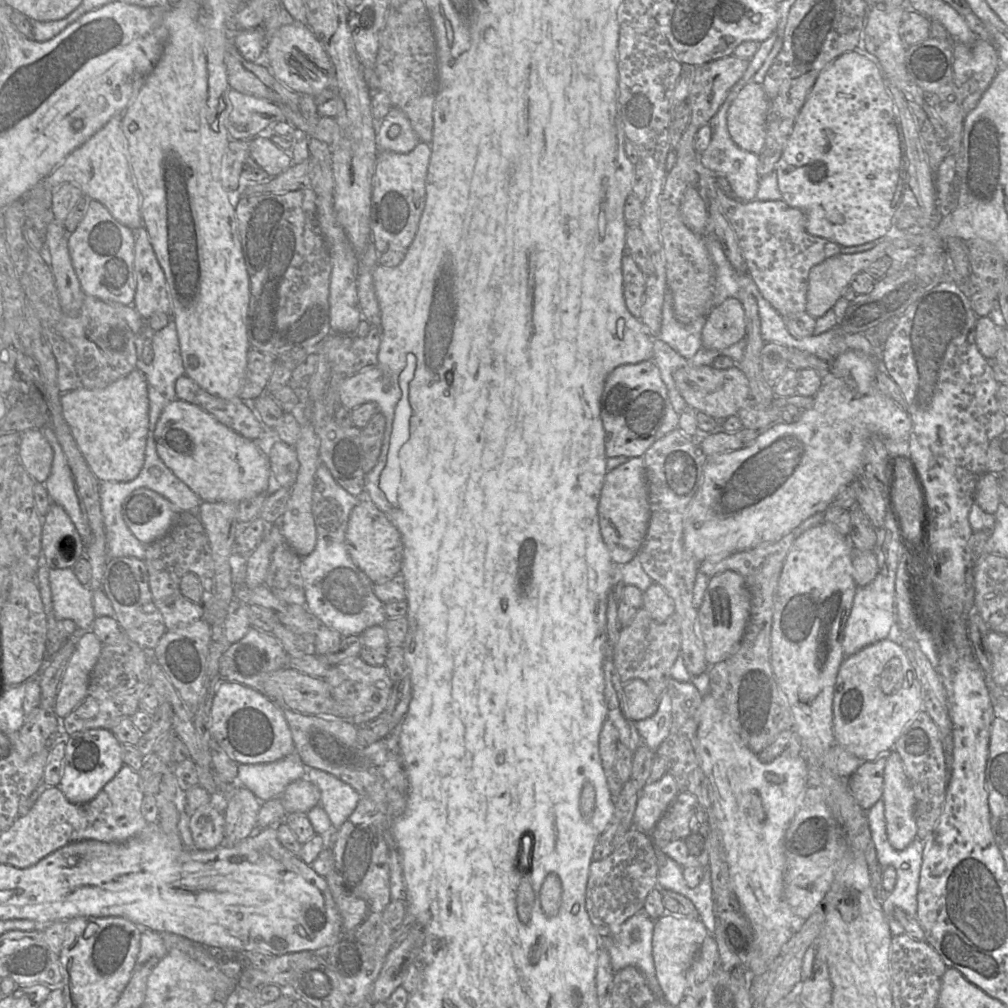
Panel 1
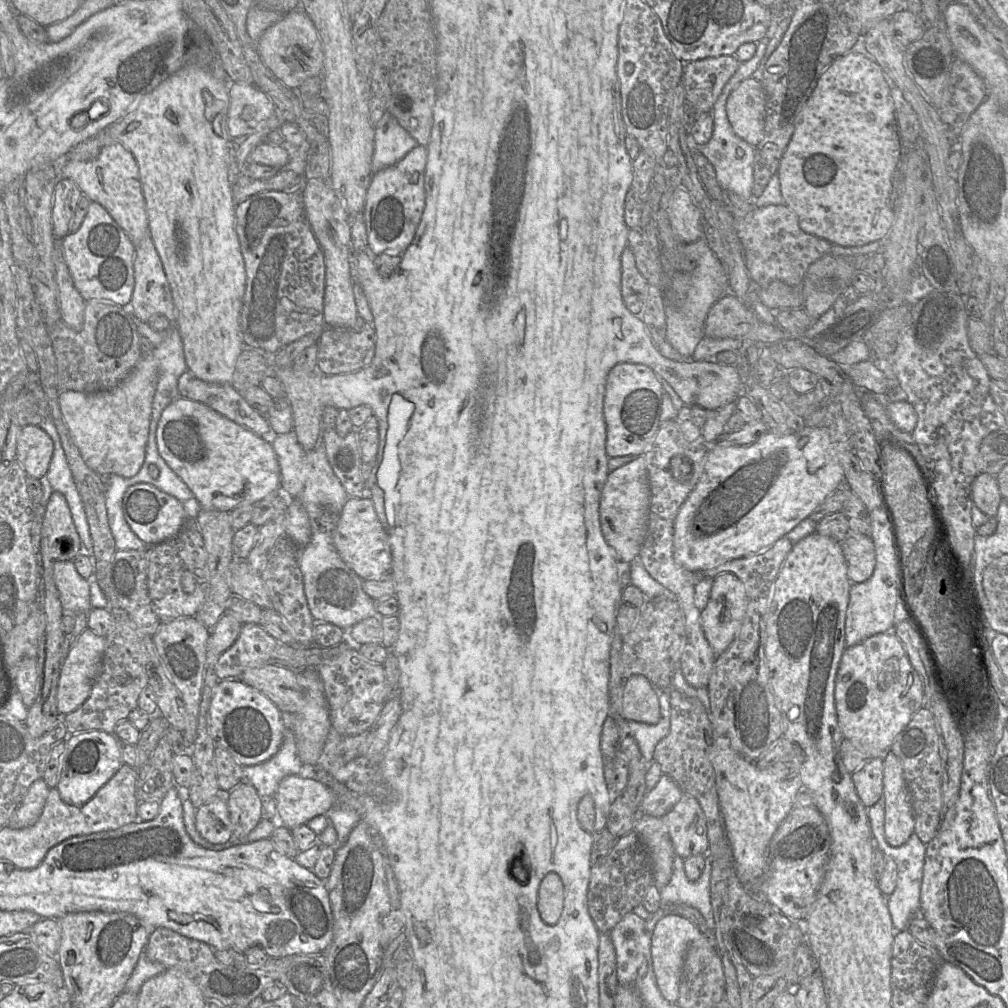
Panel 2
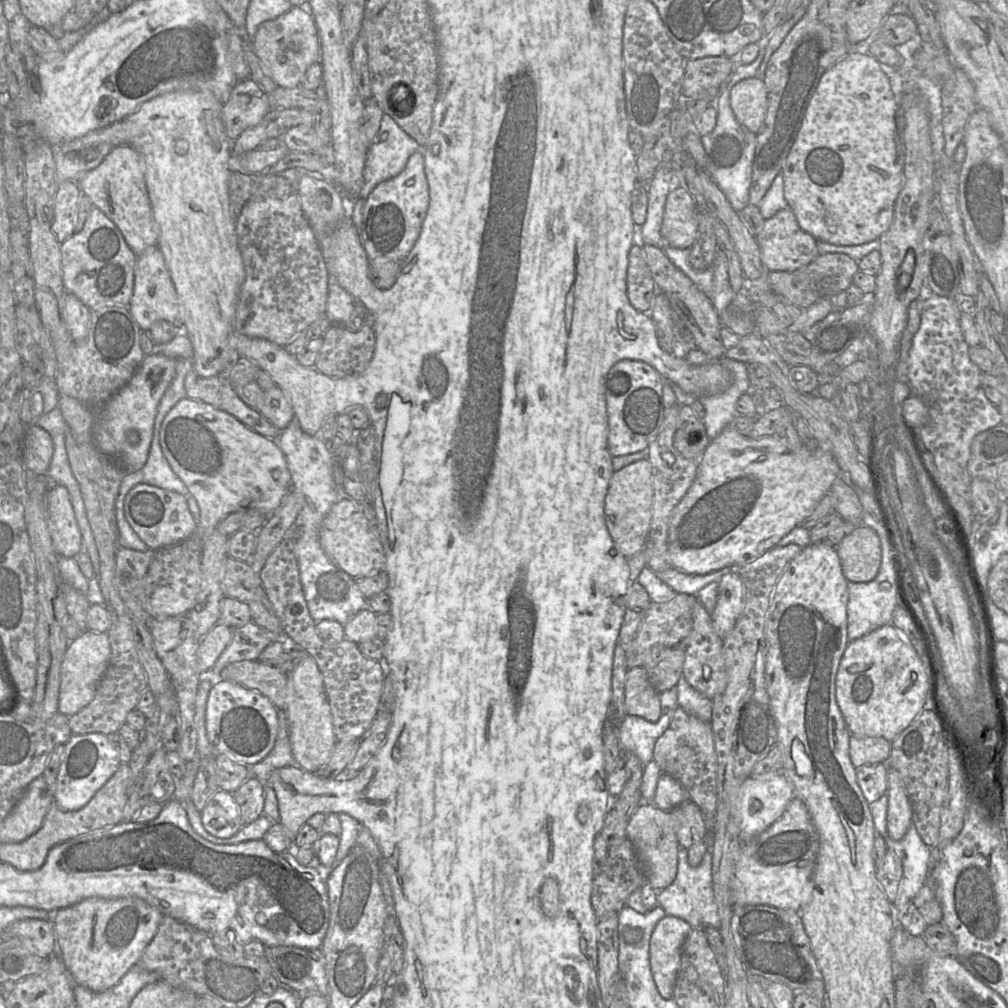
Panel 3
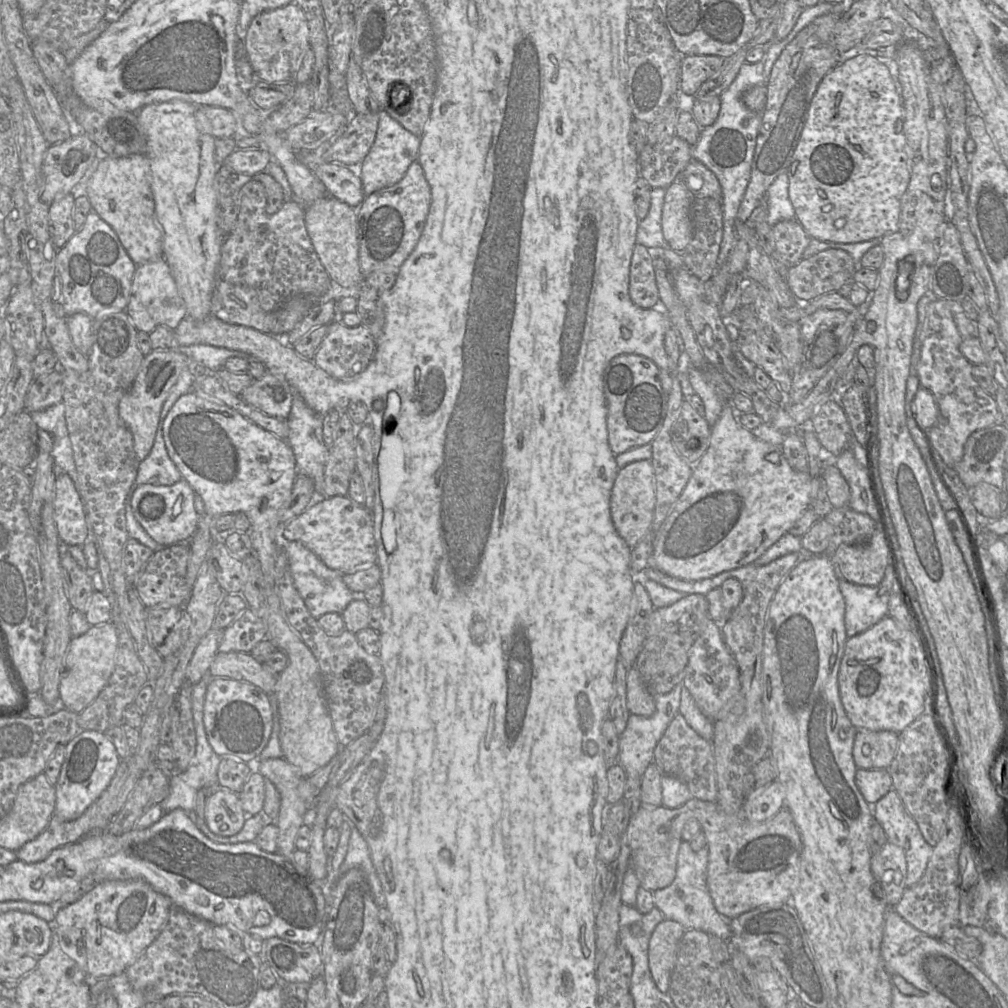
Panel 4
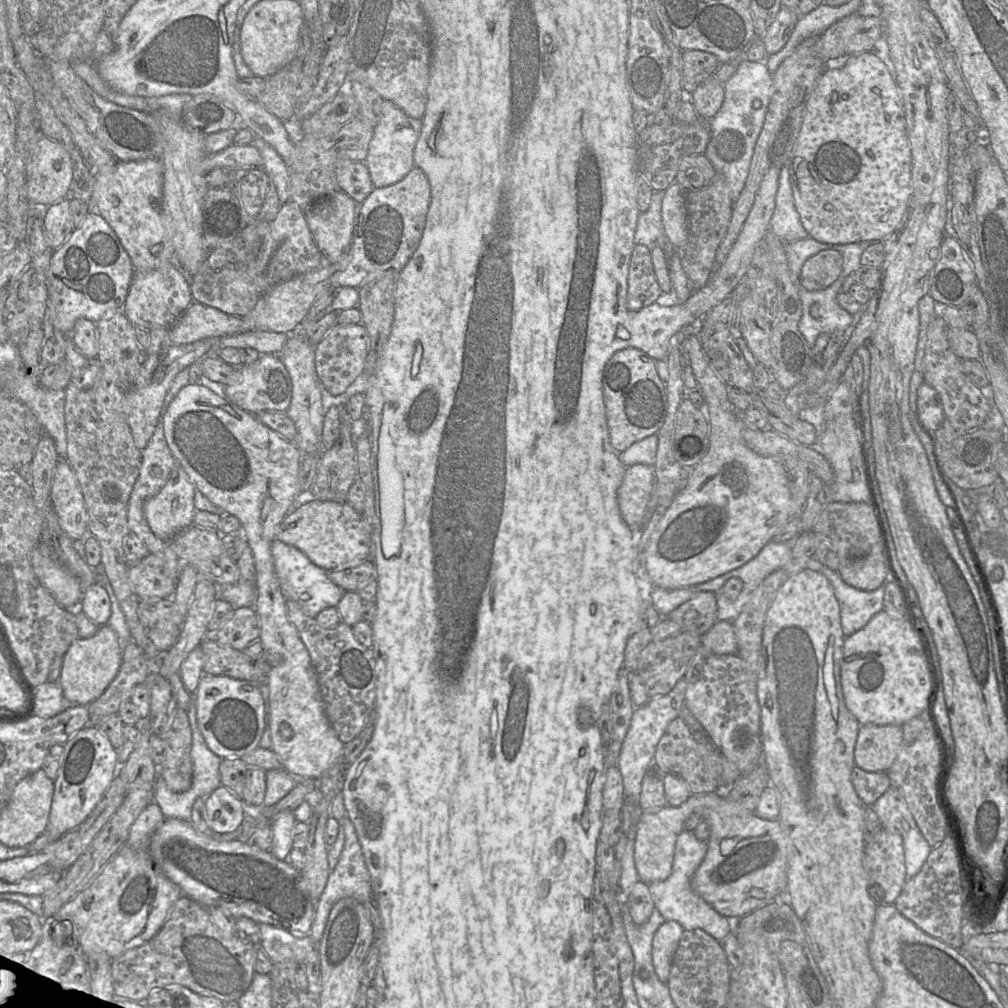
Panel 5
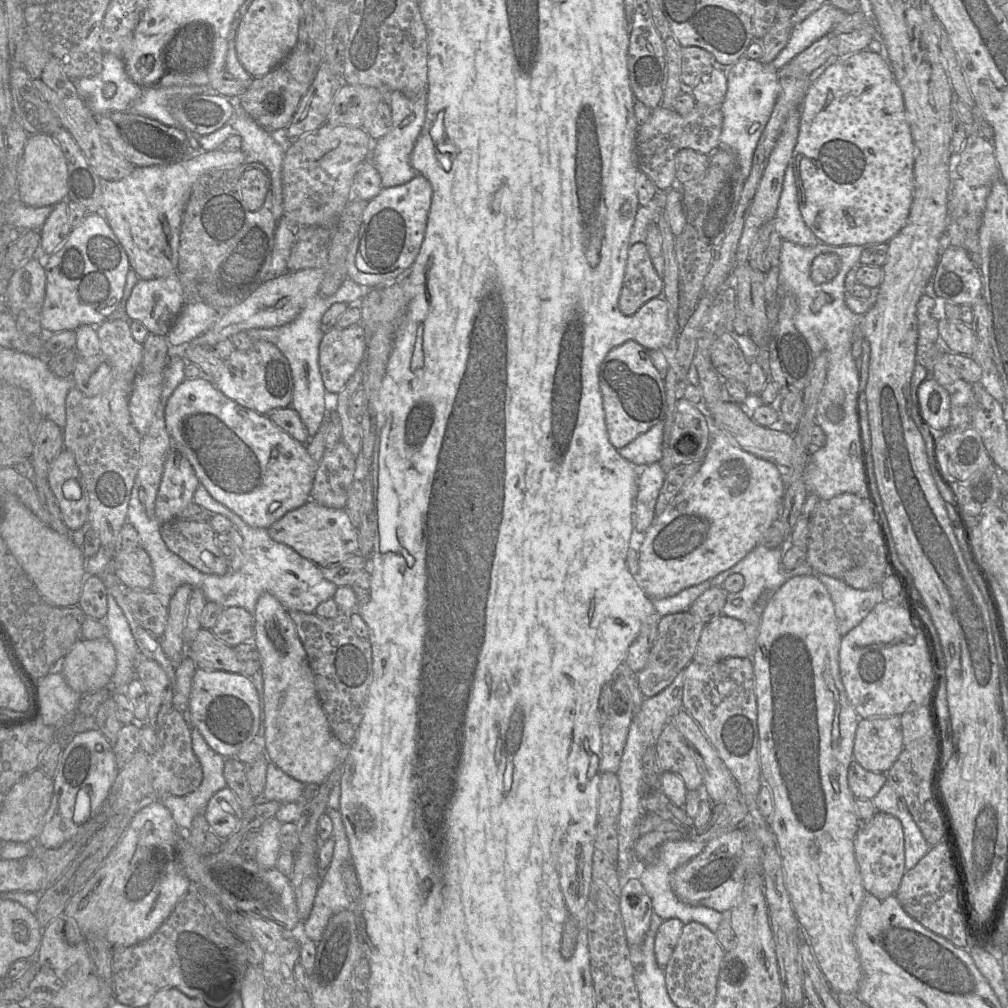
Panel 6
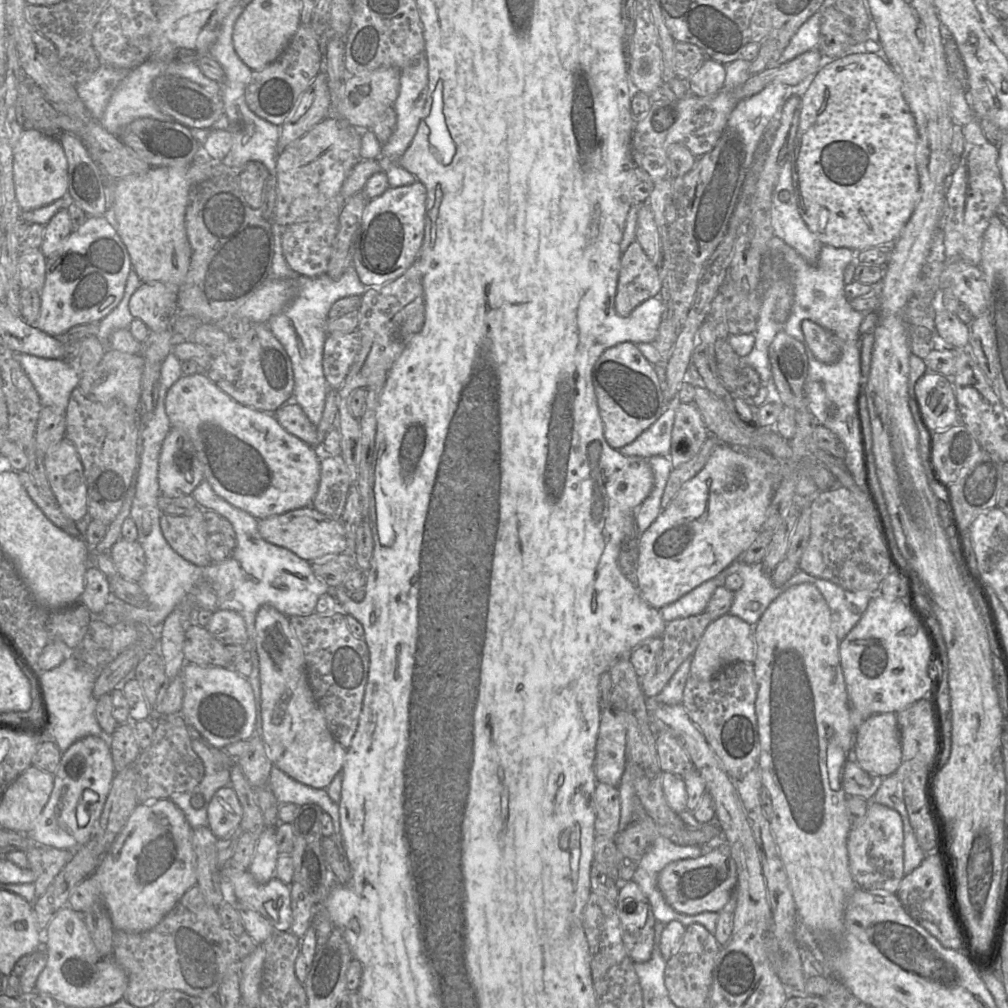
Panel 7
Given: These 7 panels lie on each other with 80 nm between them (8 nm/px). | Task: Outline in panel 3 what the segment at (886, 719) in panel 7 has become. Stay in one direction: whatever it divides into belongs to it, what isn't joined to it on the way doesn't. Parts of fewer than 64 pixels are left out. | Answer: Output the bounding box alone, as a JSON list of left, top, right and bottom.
[849,736,891,768]

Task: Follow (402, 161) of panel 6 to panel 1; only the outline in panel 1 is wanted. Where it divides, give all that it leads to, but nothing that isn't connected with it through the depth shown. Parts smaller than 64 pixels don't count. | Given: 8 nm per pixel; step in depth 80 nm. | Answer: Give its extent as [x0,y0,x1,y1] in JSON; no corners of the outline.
[376,107,419,153]

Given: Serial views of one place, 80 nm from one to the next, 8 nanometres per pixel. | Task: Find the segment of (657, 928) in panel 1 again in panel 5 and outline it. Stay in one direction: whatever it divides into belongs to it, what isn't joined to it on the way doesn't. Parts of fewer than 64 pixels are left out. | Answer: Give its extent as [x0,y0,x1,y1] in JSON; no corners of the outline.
[652,920,684,982]

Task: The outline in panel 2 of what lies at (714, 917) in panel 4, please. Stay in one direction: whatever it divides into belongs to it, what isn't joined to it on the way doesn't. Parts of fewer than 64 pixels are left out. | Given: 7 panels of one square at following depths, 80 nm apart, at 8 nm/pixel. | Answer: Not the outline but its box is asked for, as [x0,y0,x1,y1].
[660,855,715,929]

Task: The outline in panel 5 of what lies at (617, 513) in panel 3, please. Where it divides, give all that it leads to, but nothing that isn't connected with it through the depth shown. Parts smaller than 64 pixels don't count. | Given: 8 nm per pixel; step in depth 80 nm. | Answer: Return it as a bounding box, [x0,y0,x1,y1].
[617,464,655,535]

